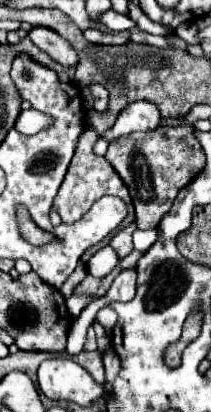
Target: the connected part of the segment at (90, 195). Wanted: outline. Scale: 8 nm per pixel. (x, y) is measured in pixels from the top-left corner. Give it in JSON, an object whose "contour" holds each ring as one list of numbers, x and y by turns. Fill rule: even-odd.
{"contour":[[87,128,87,130,81,134,79,146,75,148,75,156,73,156,71,166,69,166,69,170,67,170,67,176,65,176,61,188,59,188,59,194,57,194,55,202,53,202,53,208,59,210,59,214,61,214,61,218,63,218,65,224,73,224,73,222,77,222,101,196,105,196,105,194,119,196,119,198,127,204,127,210,129,210,125,222,117,228,117,232,119,232,119,230,123,230,125,226,129,226,129,224,135,220,135,212,133,212,133,204,131,204,129,192,127,192,123,180,119,178,119,174,115,172,115,168,113,168,105,158,93,154,93,144,95,144,97,138,99,138,99,136,97,136,91,128]]}

